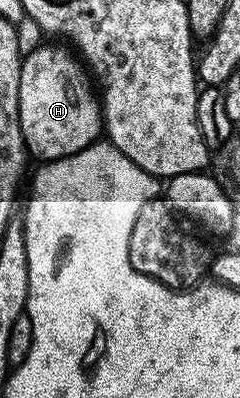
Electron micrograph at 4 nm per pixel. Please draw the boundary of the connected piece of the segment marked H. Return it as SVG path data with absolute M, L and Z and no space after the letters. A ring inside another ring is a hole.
M40 45L20 64L20 127L24 148L41 163L82 152L101 137L104 116L97 91L81 59L67 45Z

